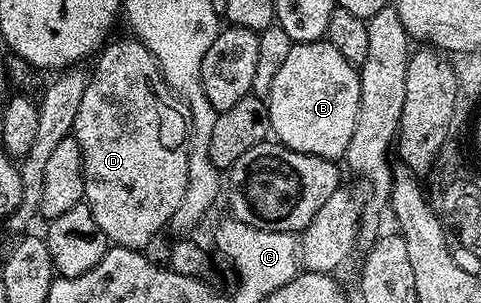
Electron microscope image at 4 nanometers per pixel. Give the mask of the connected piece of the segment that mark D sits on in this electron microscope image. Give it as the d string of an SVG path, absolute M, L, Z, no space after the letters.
M126 35L122 41L116 39L110 40L96 54L95 62L97 66L92 66L89 75L89 86L87 91L83 91L83 100L79 102L79 111L75 115L72 136L79 143L81 154L83 155L83 175L85 176L85 200L84 204L88 205L91 215L95 215L95 223L103 231L103 235L113 245L122 245L125 249L146 248L145 244L160 231L161 228L168 226L173 220L175 211L179 211L179 203L183 203L183 191L187 191L187 167L189 166L189 150L191 148L191 122L185 104L181 98L172 92L168 85L165 84L165 77L161 74L159 63L143 43Z

